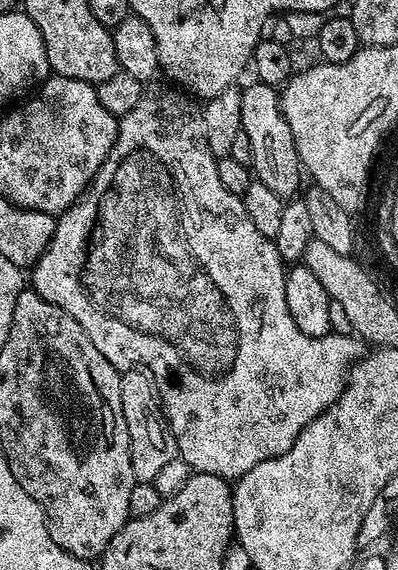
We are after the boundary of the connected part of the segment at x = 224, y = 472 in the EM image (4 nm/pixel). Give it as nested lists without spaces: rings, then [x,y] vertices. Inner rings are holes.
[[[173,85],[165,86],[169,87],[142,90],[135,109],[120,116],[115,145],[97,170],[93,182],[76,203],[72,203],[66,211],[56,216],[55,233],[39,261],[31,268],[31,287],[39,297],[51,301],[51,305],[60,305],[67,313],[71,313],[71,317],[75,317],[75,321],[83,325],[83,333],[91,337],[95,349],[99,349],[99,353],[103,353],[103,357],[107,357],[111,365],[120,368],[128,359],[134,359],[137,362],[134,364],[147,372],[157,388],[157,398],[161,401],[169,431],[177,440],[180,462],[193,467],[189,469],[194,472],[202,471],[236,481],[243,473],[255,469],[259,461],[267,461],[271,457],[287,453],[287,449],[295,445],[295,437],[299,437],[299,433],[303,433],[303,429],[307,429],[307,425],[311,425],[311,421],[315,421],[319,413],[326,411],[340,397],[349,378],[349,368],[363,354],[363,343],[353,335],[336,333],[323,337],[307,337],[307,333],[303,333],[303,329],[295,325],[295,320],[291,318],[291,309],[287,309],[287,264],[281,258],[276,242],[263,237],[263,233],[255,229],[251,217],[247,217],[247,209],[241,196],[230,193],[219,178],[218,156],[213,155],[207,145],[202,108],[184,90]]]

